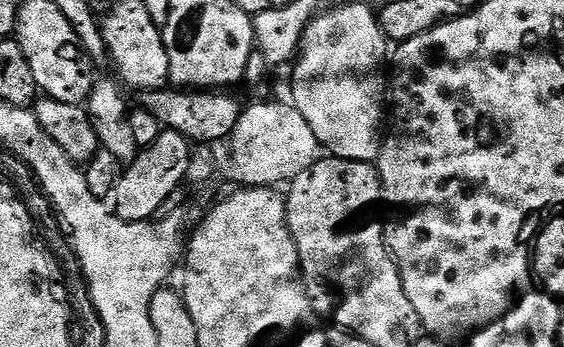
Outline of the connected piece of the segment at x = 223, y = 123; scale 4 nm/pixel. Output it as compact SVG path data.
M163 88L160 90L143 91L139 105L156 116L163 127L180 131L192 142L200 144L215 144L214 142L227 139L235 128L243 105L228 92L205 91L197 88Z

